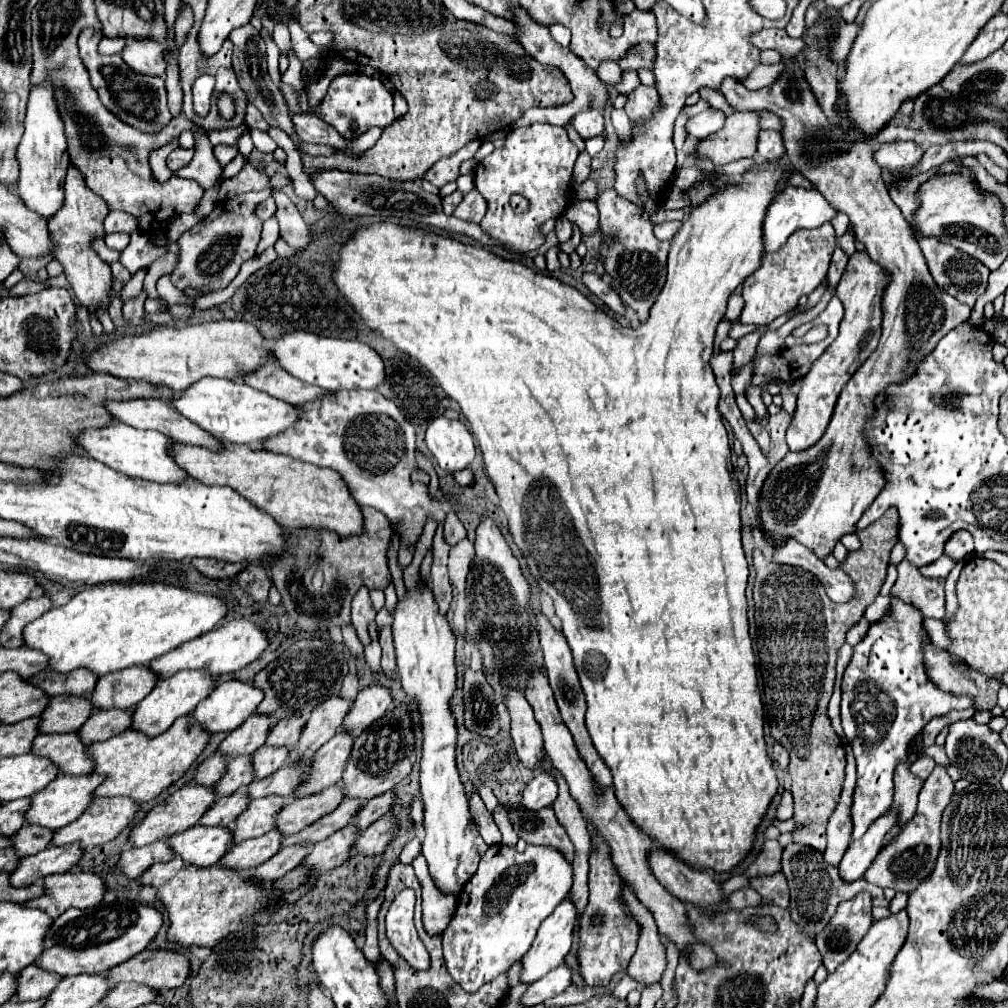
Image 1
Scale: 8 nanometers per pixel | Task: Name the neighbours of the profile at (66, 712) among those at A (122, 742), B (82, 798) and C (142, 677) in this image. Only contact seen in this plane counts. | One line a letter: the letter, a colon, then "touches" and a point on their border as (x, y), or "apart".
A: apart
B: apart
C: touches (92, 702)

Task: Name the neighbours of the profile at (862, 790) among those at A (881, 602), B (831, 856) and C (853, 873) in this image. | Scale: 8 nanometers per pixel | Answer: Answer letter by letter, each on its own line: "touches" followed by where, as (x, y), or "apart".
A: touches (887, 615)
B: touches (853, 795)
C: touches (871, 825)

